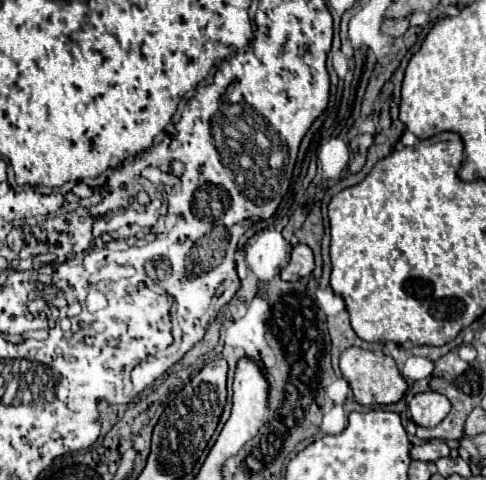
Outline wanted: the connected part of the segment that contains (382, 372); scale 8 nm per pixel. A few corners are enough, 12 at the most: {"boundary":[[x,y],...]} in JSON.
{"boundary":[[361,347],[339,367],[357,403],[391,405],[407,391],[397,363]]}

